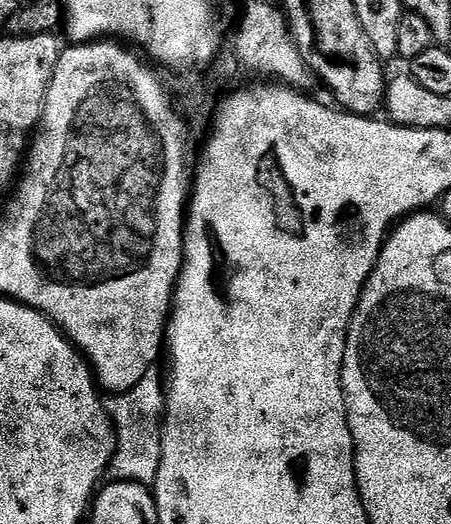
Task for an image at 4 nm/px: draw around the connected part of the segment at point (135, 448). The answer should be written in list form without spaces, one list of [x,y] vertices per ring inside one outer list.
[[[158,367],[151,368],[133,386],[133,390],[112,395],[106,401],[107,415],[113,429],[111,480],[128,480],[134,484],[154,485],[161,466],[161,429],[165,411],[165,380]]]

